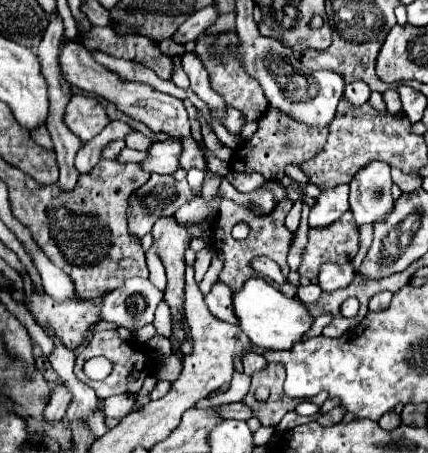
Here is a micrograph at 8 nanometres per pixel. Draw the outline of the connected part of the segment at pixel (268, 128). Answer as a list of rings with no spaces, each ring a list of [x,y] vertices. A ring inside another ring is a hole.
[[[270,107],[264,117],[258,121],[258,131],[252,135],[252,139],[242,141],[232,157],[230,157],[230,169],[240,171],[240,173],[252,173],[258,171],[262,173],[268,181],[284,177],[284,167],[288,163],[300,165],[306,159],[312,159],[316,151],[321,151],[328,138],[328,127],[320,125],[306,125],[300,121],[294,121],[286,113],[282,113],[276,107]],[[290,143],[290,145],[288,145]]]

